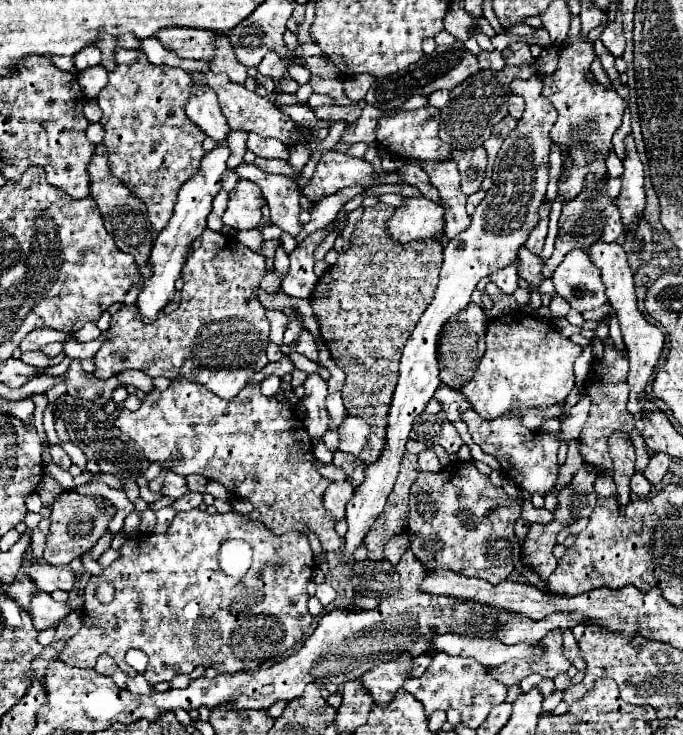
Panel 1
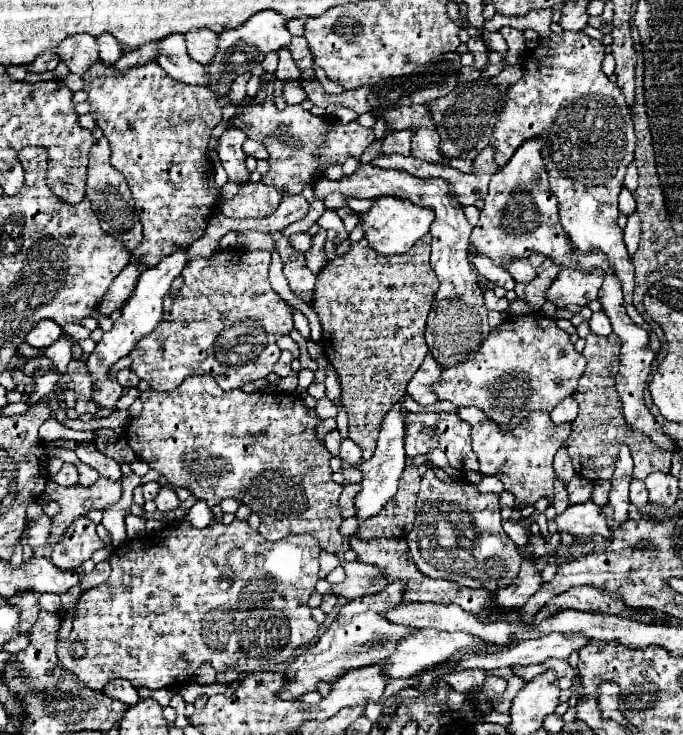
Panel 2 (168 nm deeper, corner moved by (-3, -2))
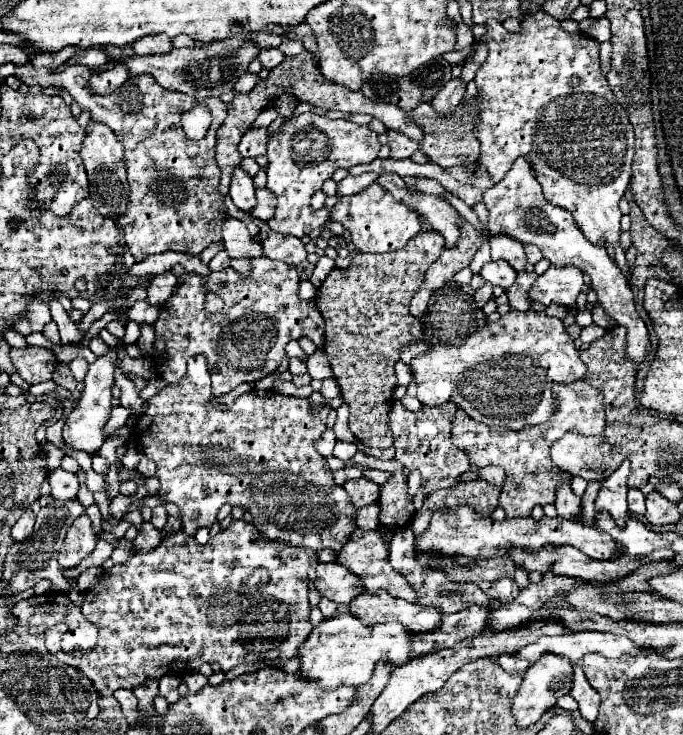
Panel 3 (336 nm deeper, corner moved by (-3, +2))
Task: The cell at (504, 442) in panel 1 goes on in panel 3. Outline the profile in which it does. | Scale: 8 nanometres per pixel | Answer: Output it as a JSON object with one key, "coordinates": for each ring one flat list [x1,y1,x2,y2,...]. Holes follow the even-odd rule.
{"coordinates":[[584,379,572,383,572,387,560,387,558,403,554,415,540,425,526,427,522,431,510,431,502,427,488,427,484,423,474,421,466,415,464,409,456,411,454,417,454,433,452,441,456,447,470,453,470,461,476,467,486,465,500,465,506,471,504,491,500,495,500,507,506,511,506,517,528,517,534,505,554,503,556,479,550,475,552,459,550,459,550,445,558,441,564,433,584,433,584,435,600,435,606,427,604,421,604,407,602,407,602,393,600,389,588,385]]}

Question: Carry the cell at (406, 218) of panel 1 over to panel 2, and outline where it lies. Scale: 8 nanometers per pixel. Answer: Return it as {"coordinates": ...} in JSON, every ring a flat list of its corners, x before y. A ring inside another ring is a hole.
{"coordinates":[[384,195,376,197,374,205,360,213,364,237,368,239,368,245,380,253,380,255,396,255,396,253,406,253,420,237,424,237,430,231,430,225,434,221,434,213,430,209,418,207,406,199]]}

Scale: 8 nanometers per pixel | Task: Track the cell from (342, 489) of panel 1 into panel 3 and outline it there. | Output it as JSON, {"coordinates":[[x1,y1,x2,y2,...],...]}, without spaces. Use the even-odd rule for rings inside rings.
{"coordinates":[[366,477,346,481,344,489,350,495,354,507,364,507,364,505,370,505,370,503,376,503,378,493,380,493,380,487,374,481,366,479]]}

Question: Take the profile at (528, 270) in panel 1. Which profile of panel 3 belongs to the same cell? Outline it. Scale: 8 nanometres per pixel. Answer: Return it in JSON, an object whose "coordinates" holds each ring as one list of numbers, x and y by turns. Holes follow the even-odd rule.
{"coordinates":[[496,235,490,237,490,249,492,249,492,259,504,259,508,261,518,273,524,271,526,265,526,253,524,253,524,245,512,237,506,235]]}

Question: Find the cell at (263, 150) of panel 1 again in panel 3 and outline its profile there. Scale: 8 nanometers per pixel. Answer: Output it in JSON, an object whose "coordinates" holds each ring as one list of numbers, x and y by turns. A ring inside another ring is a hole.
{"coordinates":[[250,129,250,131,246,131,242,141,240,141,240,155,242,157,266,155,266,141,268,141,266,129]]}

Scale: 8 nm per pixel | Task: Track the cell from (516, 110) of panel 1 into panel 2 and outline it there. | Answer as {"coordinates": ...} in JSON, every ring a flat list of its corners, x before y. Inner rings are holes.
{"coordinates":[[562,31,562,33,550,33,548,39,540,39,536,49,530,53,528,59,524,59,524,75,520,77,518,83,508,87,508,99,498,115,498,121,494,125,494,133,490,139,490,147,494,147,494,159,498,167,506,165,506,155,514,155,516,147,528,139,544,139,542,147,542,159,544,167,550,175,550,191,558,199,558,209,560,209,560,223,572,243,580,251,590,251,598,247,608,255,608,261,616,267,616,275,622,283,624,289,624,307,630,315,630,319,646,327,650,333,650,349,654,353,660,351,660,341,656,333,650,329,650,325,638,315,636,307,632,305,632,291,634,291,634,265,628,257,628,251,622,241,622,229,618,227,618,195,624,185,624,175,626,167,634,159,634,145,636,145,636,135,634,135,634,123,630,109,624,101,622,91,618,89,616,83,612,83,604,73,602,73,602,61,606,55,606,47,602,41,590,39,584,33,572,33,572,31]]}

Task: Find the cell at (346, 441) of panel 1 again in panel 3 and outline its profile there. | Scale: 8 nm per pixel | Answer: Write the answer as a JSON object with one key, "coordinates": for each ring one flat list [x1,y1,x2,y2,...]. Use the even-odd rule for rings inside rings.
{"coordinates":[[338,441,336,447,334,447,334,457,342,459,342,461,352,459,356,453,358,453,356,445,354,445,354,443,348,443,348,441]]}

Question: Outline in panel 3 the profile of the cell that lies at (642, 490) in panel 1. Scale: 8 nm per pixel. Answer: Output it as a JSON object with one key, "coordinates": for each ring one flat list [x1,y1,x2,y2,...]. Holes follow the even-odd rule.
{"coordinates":[[630,489,628,491,628,509,634,513,634,515,644,515,646,507,644,507,644,493,638,491,638,489]]}

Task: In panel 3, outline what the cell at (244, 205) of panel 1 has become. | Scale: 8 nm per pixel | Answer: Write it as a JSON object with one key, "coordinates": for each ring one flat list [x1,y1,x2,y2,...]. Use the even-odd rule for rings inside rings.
{"coordinates":[[256,189,256,207,250,211,254,217,258,219,272,219,274,209,276,209,276,195,272,195,272,191,268,189]]}

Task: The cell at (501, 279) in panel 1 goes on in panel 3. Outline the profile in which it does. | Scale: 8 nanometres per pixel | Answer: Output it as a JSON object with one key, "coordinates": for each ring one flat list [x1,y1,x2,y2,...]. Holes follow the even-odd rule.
{"coordinates":[[490,261,482,267,480,271,482,279,492,283,492,285,500,285,502,289,508,289,514,281,516,281,516,271,506,263,506,261]]}

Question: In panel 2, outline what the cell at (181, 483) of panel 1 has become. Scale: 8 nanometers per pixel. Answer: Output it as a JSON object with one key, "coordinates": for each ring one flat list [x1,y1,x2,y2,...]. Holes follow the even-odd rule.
{"coordinates":[[160,489,160,493,158,493,158,497,154,499,154,503,156,503,158,511,160,511,162,515,166,515,168,511,174,511,180,501,178,501,178,497,176,497,176,493,174,493,172,489]]}

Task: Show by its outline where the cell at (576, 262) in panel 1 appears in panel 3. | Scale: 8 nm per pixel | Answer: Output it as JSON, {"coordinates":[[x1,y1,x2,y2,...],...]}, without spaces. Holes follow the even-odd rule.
{"coordinates":[[550,265,544,275,540,275,532,289,530,299,544,305,564,305,568,309,576,307,576,299,584,287,584,273,576,267,554,267]]}

